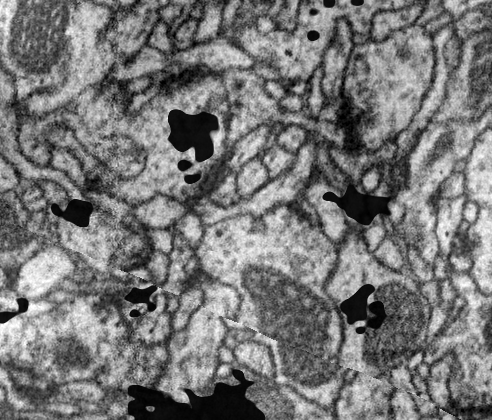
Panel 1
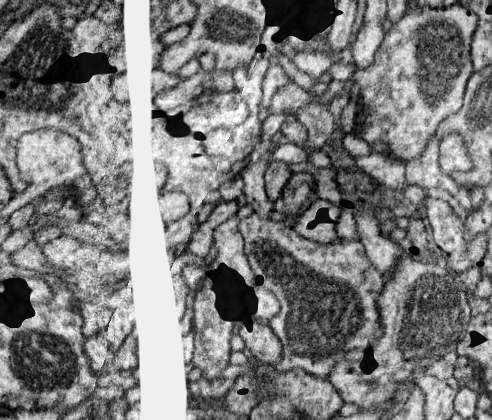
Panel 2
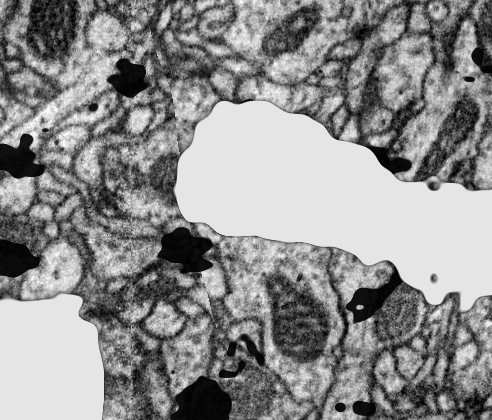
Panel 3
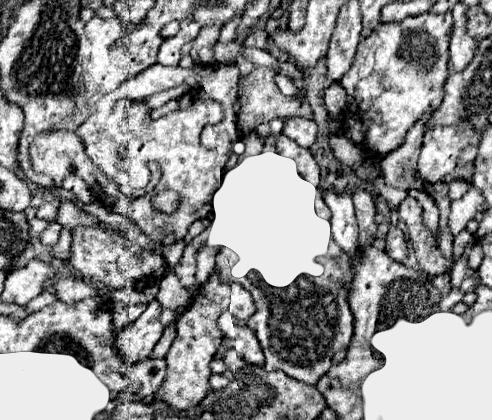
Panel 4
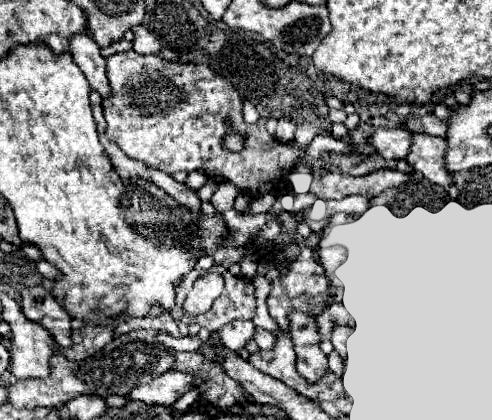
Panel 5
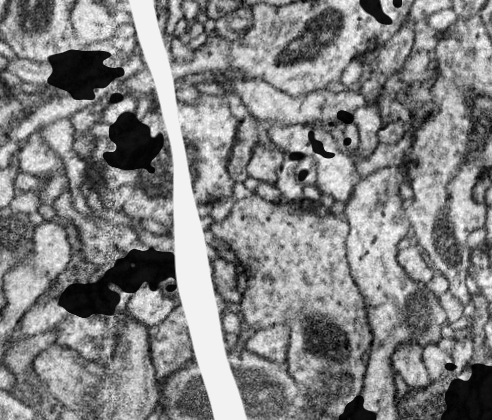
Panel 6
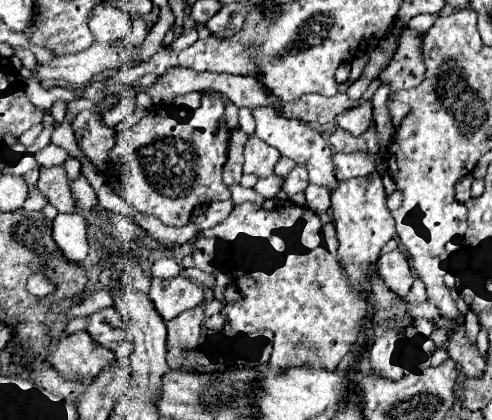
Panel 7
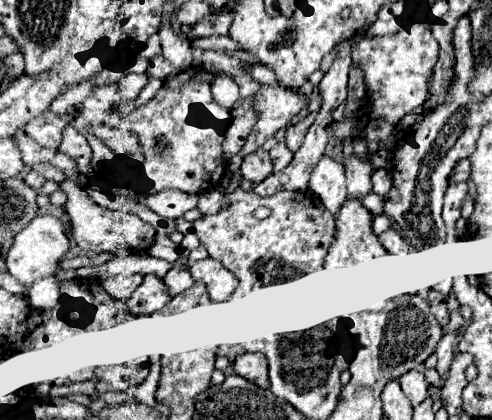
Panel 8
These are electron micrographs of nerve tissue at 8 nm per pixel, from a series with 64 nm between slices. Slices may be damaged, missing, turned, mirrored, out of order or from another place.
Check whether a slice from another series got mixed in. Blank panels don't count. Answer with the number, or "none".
5

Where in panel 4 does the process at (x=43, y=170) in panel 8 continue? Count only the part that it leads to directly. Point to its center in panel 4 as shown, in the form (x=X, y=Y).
(x=69, y=215)

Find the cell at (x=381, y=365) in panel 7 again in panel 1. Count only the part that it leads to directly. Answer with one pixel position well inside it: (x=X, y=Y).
(x=406, y=413)

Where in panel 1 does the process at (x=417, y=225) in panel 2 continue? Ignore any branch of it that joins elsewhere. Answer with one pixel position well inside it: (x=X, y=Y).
(x=388, y=253)

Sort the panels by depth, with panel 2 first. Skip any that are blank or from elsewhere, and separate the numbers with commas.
2, 4, 1, 8, 3, 6, 7

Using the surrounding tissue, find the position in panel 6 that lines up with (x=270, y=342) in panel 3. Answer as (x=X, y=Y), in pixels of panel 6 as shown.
(x=294, y=350)

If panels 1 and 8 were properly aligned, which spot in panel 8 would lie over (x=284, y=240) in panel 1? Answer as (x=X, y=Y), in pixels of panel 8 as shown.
(x=288, y=224)

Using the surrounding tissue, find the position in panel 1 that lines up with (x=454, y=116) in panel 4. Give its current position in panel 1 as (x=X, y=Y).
(x=446, y=122)

